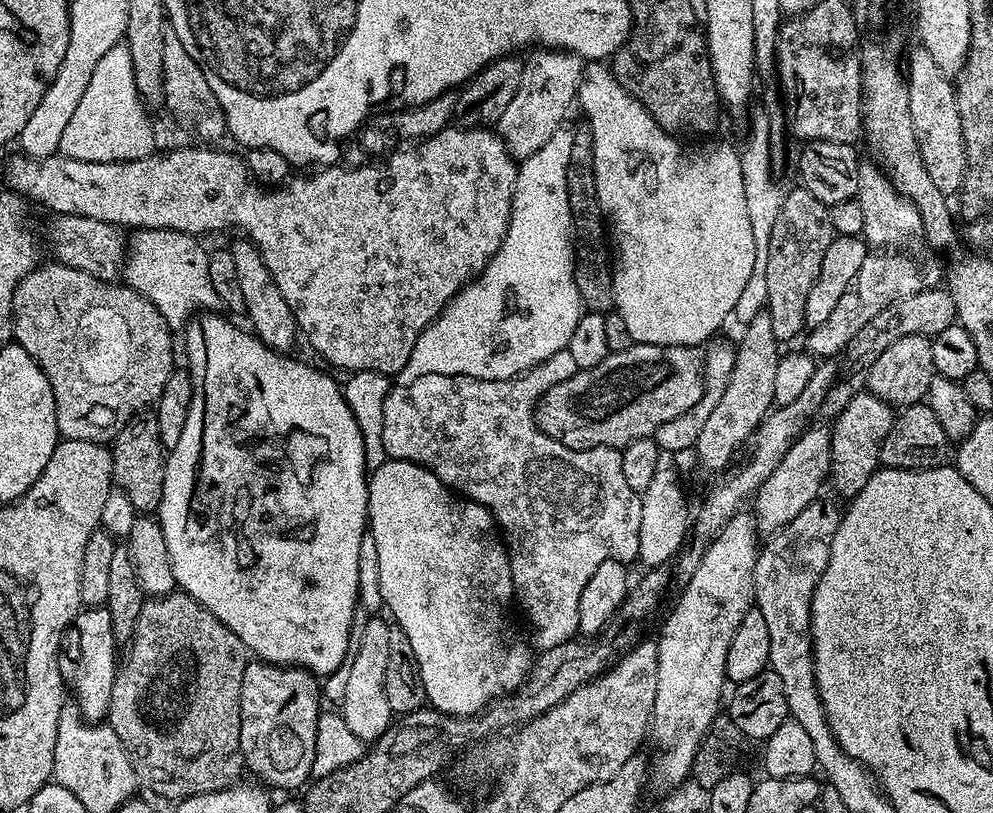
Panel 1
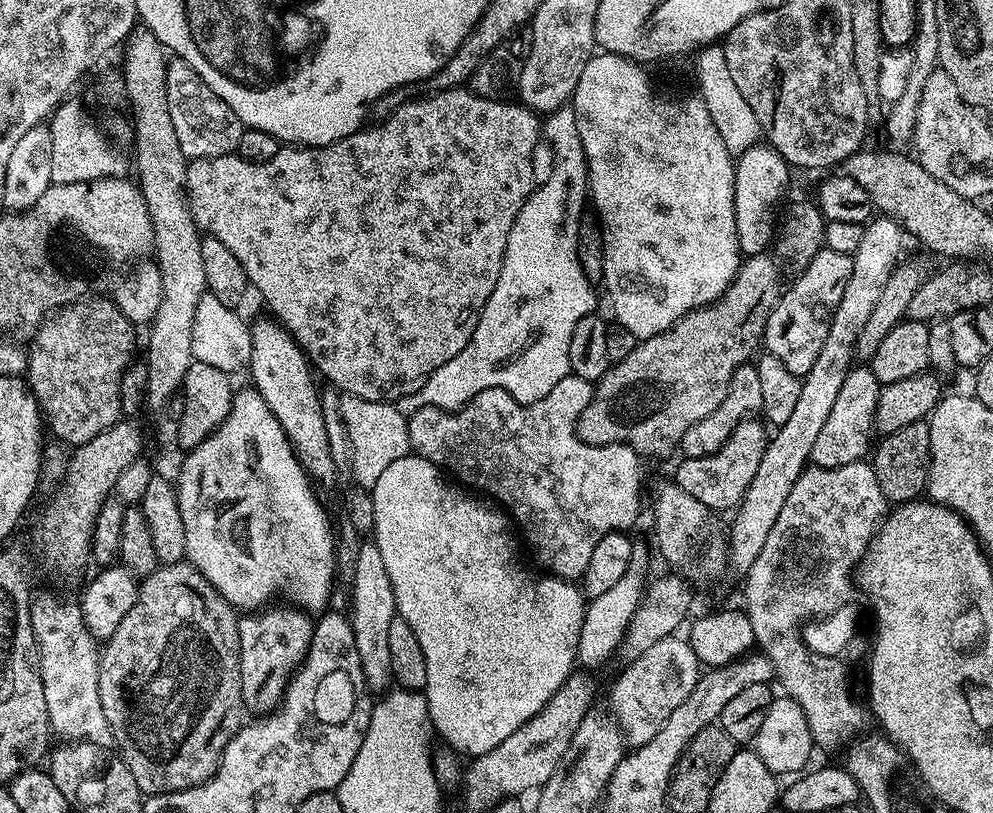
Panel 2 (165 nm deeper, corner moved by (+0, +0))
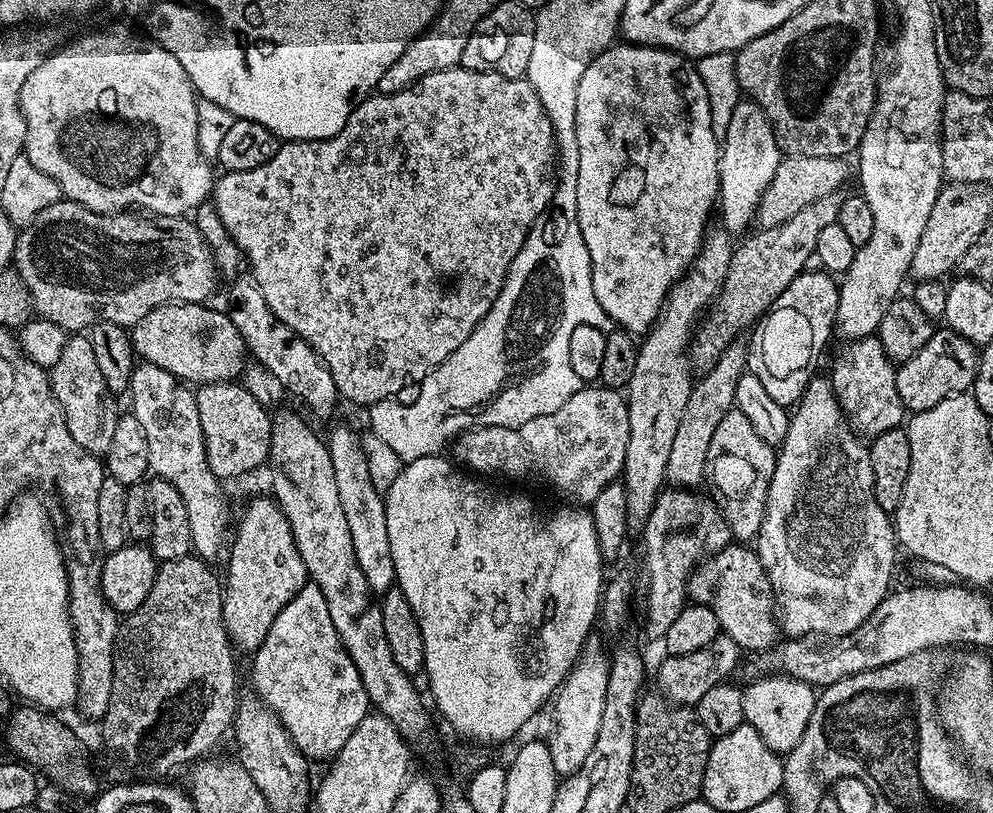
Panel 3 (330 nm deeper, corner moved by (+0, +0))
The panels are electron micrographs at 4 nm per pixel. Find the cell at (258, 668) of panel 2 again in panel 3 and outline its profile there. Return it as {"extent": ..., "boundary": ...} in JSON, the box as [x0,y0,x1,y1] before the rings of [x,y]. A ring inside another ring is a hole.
{"extent":[223,495,309,654],"boundary":[[[271,495],[256,496],[248,504],[248,509],[240,516],[240,521],[235,521],[234,536],[236,541],[231,541],[228,556],[228,580],[223,585],[224,594],[224,628],[228,631],[228,638],[237,649],[240,648],[247,654],[255,653],[262,646],[266,634],[274,626],[274,618],[283,608],[290,603],[302,590],[304,584],[309,583],[308,571],[298,554],[298,546],[294,542],[294,534],[290,530],[290,522],[286,522],[286,514],[282,514],[280,505]]]}

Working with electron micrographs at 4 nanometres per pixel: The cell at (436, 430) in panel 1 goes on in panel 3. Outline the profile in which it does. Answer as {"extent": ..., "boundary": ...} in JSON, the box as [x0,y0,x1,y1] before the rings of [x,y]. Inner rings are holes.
{"extent":[450,386,630,506],"boundary":[[[581,386],[554,414],[539,416],[517,428],[472,428],[456,437],[450,452],[481,477],[492,478],[488,476],[499,472],[504,476],[537,476],[573,496],[577,505],[591,506],[606,486],[621,479],[626,442],[630,442],[627,399],[614,388]]]}

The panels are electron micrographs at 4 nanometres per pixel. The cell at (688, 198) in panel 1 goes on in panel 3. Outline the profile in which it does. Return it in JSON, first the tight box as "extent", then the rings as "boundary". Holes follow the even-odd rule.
{"extent":[576,43,721,334],"boundary":[[[613,43],[602,54],[598,54],[586,66],[582,82],[578,82],[578,114],[576,115],[576,133],[578,134],[578,226],[582,230],[582,242],[590,252],[592,267],[592,285],[594,298],[602,306],[609,321],[617,320],[623,331],[633,334],[647,333],[660,313],[668,289],[688,271],[692,260],[706,235],[704,219],[708,216],[708,207],[717,203],[720,194],[720,146],[721,141],[714,134],[710,122],[710,102],[706,98],[706,86],[696,72],[695,63],[679,52],[670,52],[666,48],[650,48],[646,44]]]}

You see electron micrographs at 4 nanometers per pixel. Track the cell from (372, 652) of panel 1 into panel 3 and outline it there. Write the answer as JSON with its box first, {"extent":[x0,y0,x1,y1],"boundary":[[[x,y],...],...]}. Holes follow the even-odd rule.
{"extent":[326,426,396,594],"boundary":[[[336,426],[326,436],[326,443],[334,467],[338,498],[341,499],[342,510],[345,511],[346,526],[349,527],[350,542],[354,547],[354,556],[373,593],[383,594],[395,585],[396,579],[393,558],[390,555],[383,493],[371,477],[358,434],[346,426]]]}

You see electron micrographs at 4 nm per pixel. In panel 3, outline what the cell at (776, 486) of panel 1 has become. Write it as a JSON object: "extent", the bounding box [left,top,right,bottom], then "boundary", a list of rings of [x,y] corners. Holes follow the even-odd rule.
{"extent":[830,335,906,438],"boundary":[[[879,335],[853,340],[843,347],[832,368],[830,379],[849,425],[864,438],[875,438],[886,430],[901,427],[906,420],[906,409],[902,398],[898,398],[897,365],[882,350]]]}

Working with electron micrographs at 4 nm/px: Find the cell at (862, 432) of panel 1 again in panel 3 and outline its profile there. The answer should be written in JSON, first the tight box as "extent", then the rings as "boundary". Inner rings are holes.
{"extent":[897,326,977,413],"boundary":[[[947,326],[941,329],[941,332],[940,329],[933,331],[930,342],[926,342],[926,346],[922,346],[914,358],[903,361],[897,367],[898,398],[902,398],[909,413],[930,410],[930,406],[938,406],[938,402],[946,398],[967,393],[976,377],[977,345]]]}

